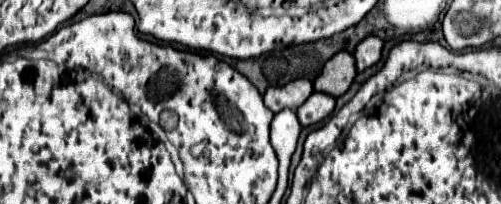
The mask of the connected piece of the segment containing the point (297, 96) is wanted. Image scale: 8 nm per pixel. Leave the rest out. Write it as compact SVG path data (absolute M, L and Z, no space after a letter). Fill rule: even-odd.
M305 77L301 79L295 79L283 87L269 87L267 93L263 95L265 99L265 105L273 111L273 113L279 113L281 109L297 109L301 107L307 97L313 93L313 83Z

